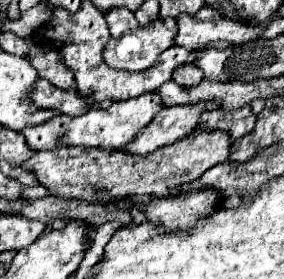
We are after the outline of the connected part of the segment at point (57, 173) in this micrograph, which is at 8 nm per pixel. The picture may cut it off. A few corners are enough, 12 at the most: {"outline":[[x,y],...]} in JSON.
{"outline":[[224,132],[150,156],[68,148],[20,166],[50,196],[96,202],[188,184],[226,162]]}

